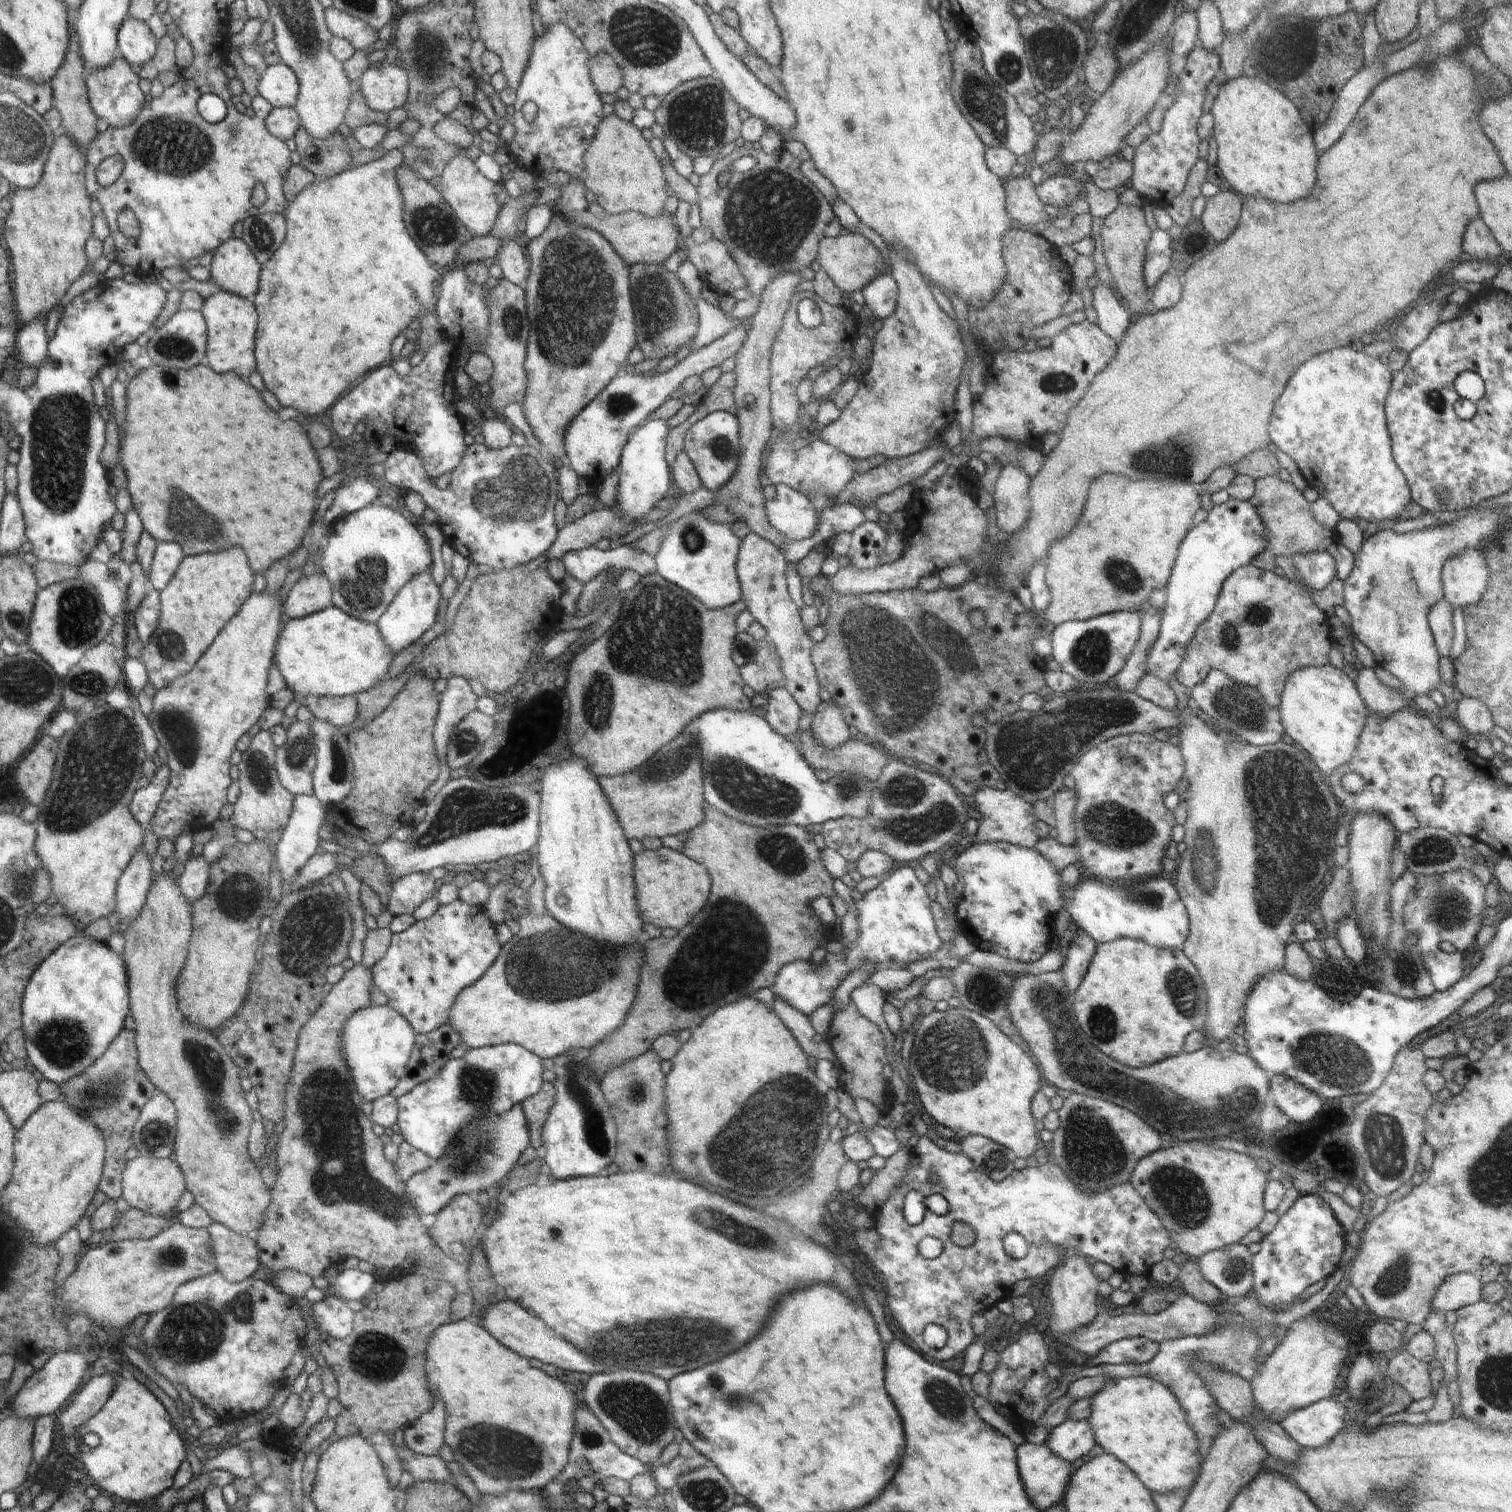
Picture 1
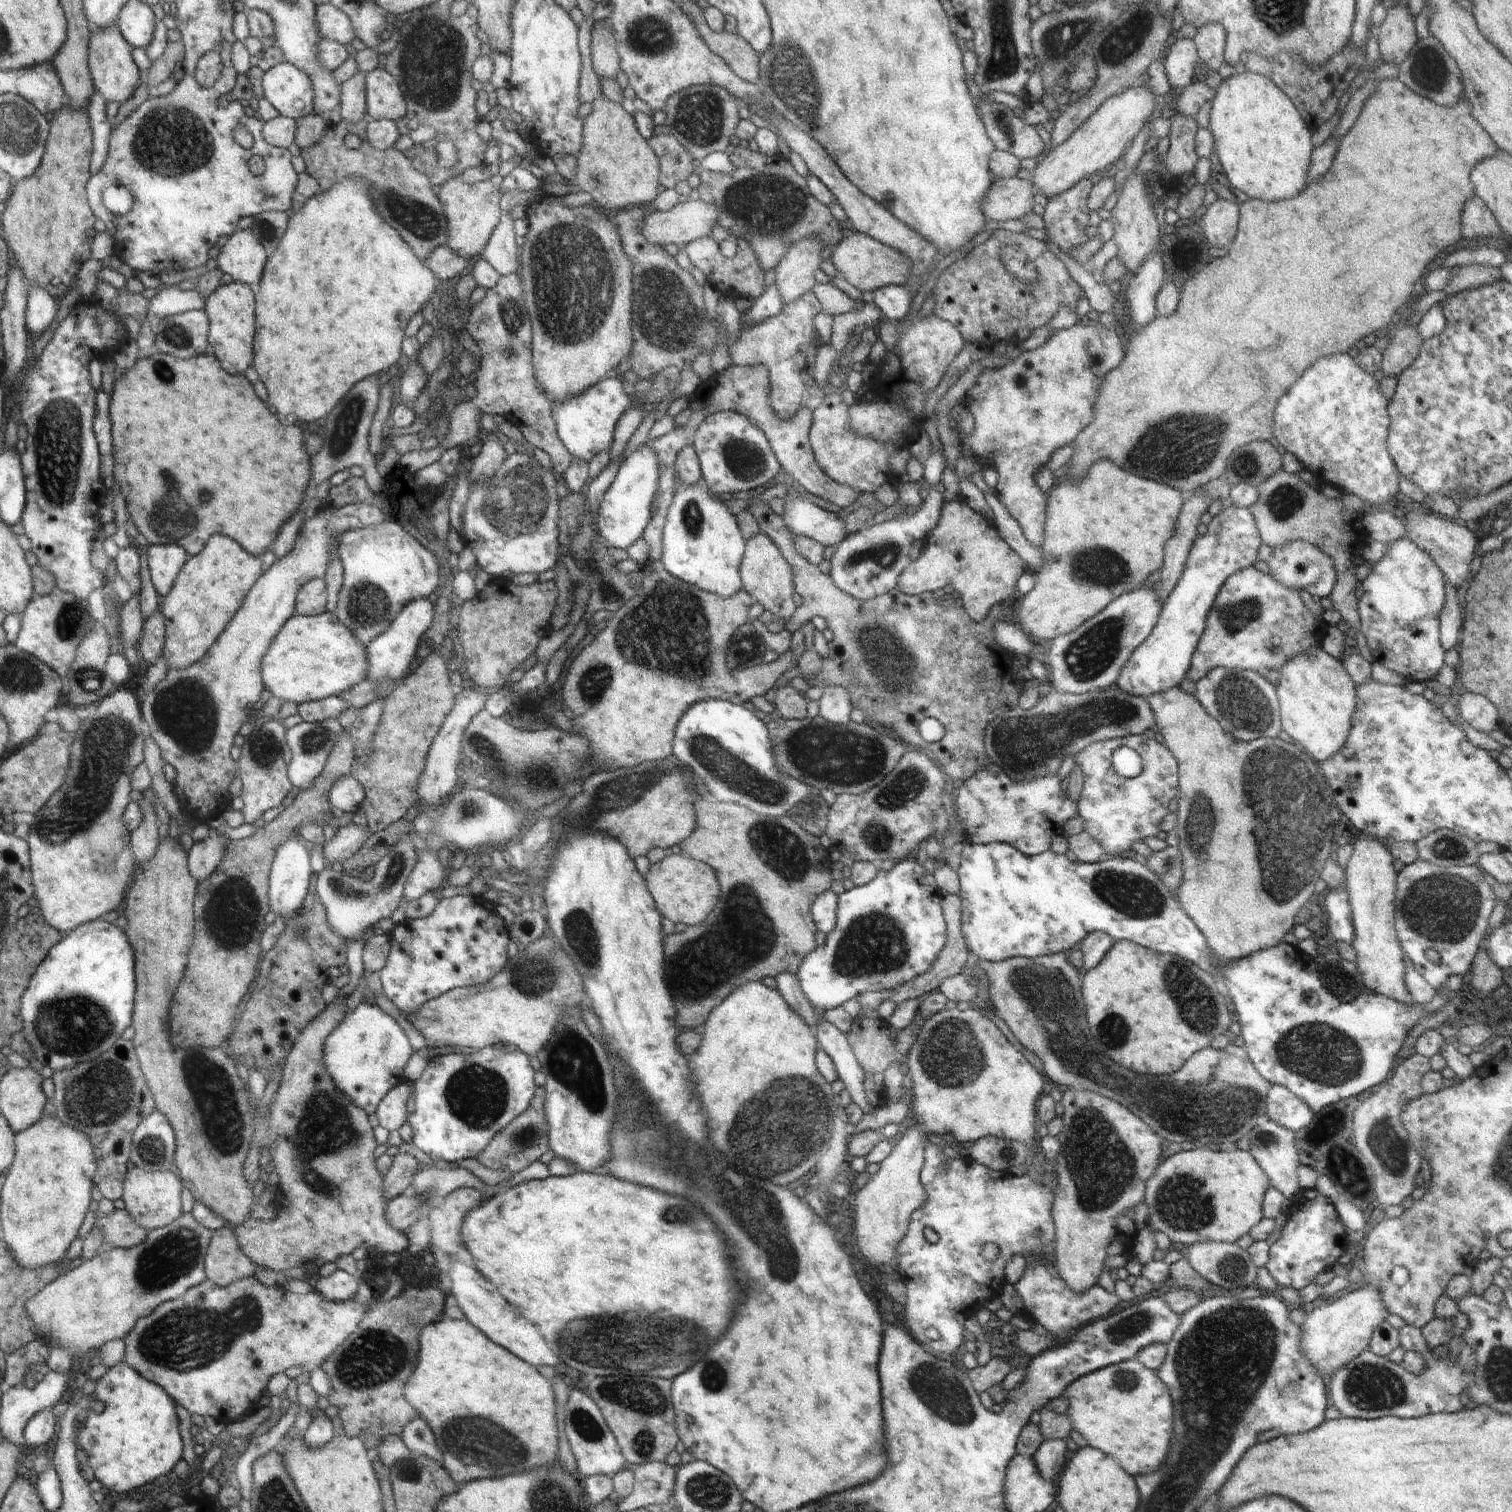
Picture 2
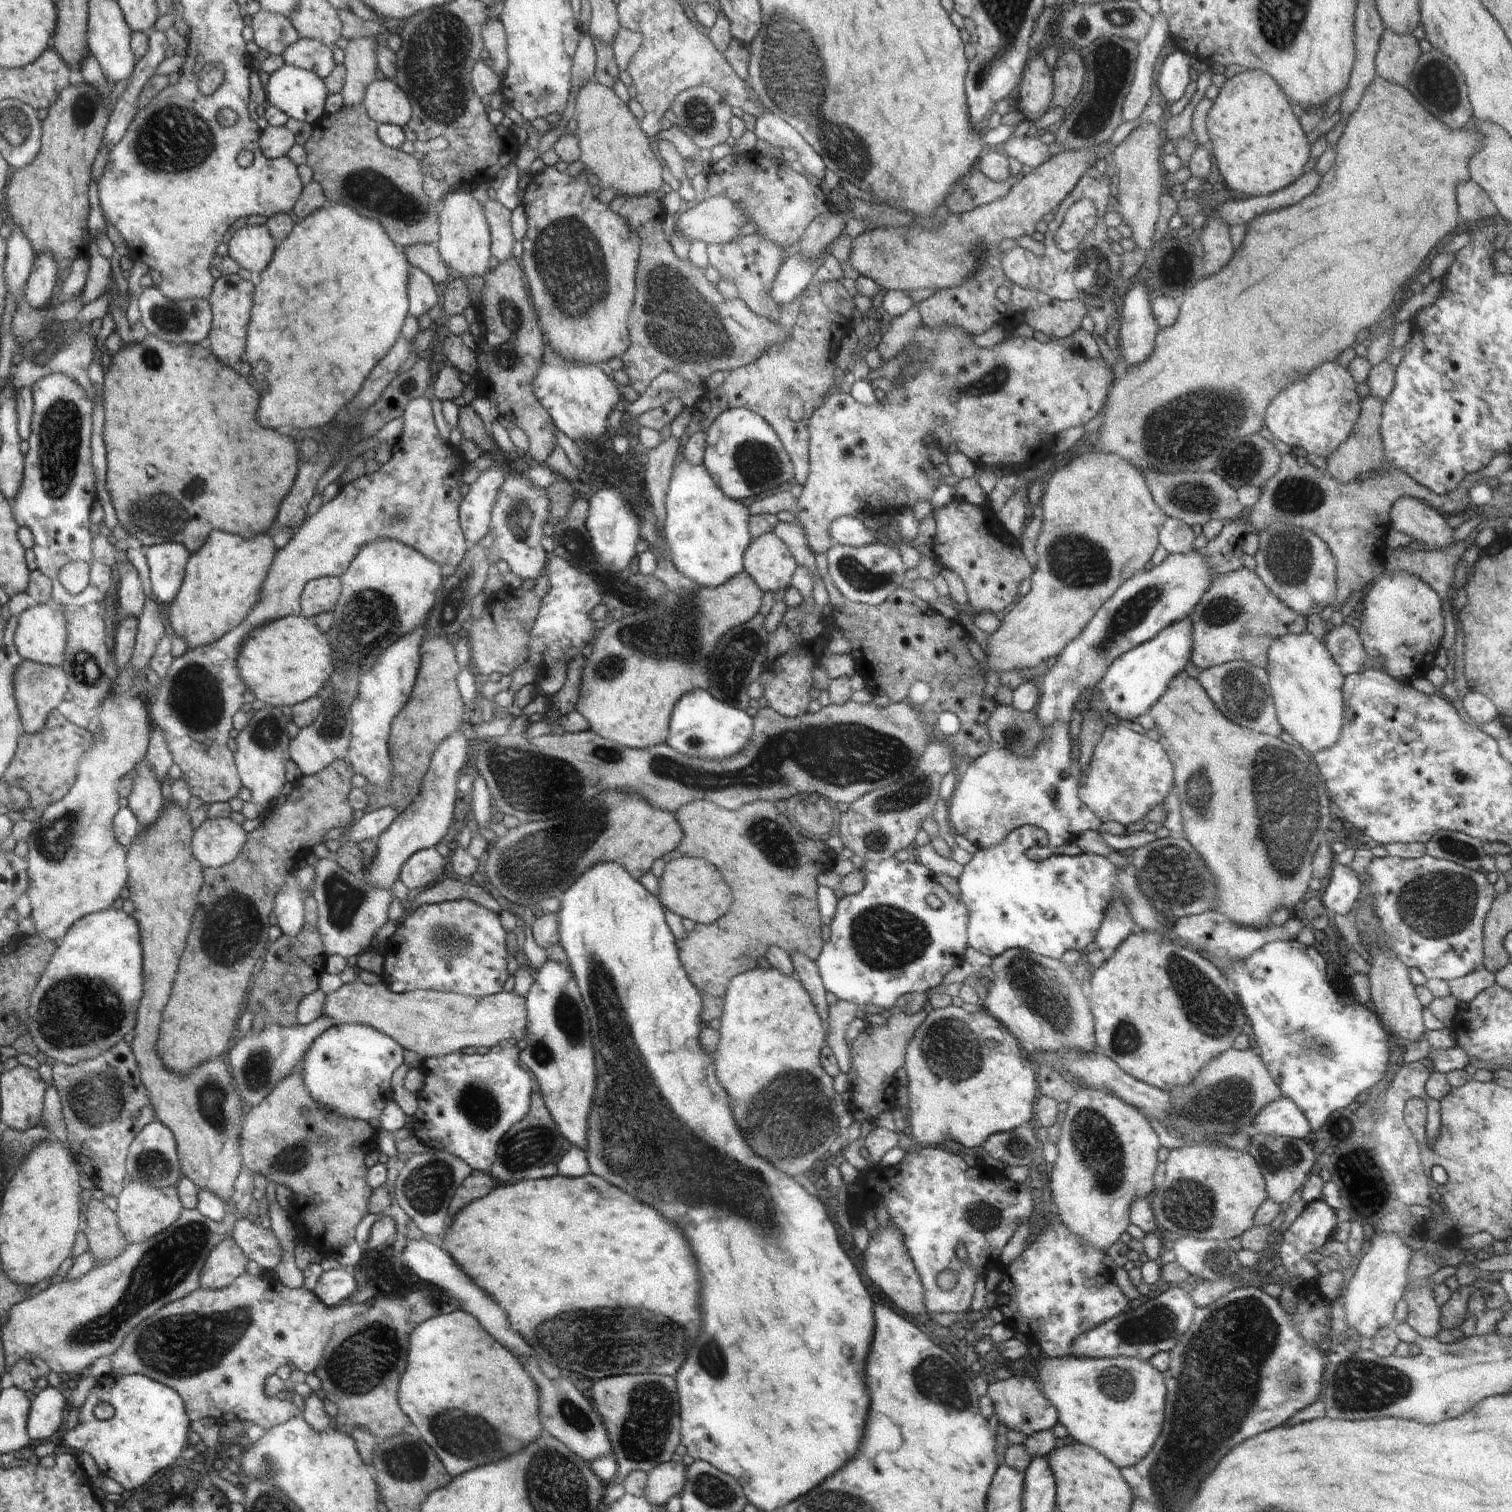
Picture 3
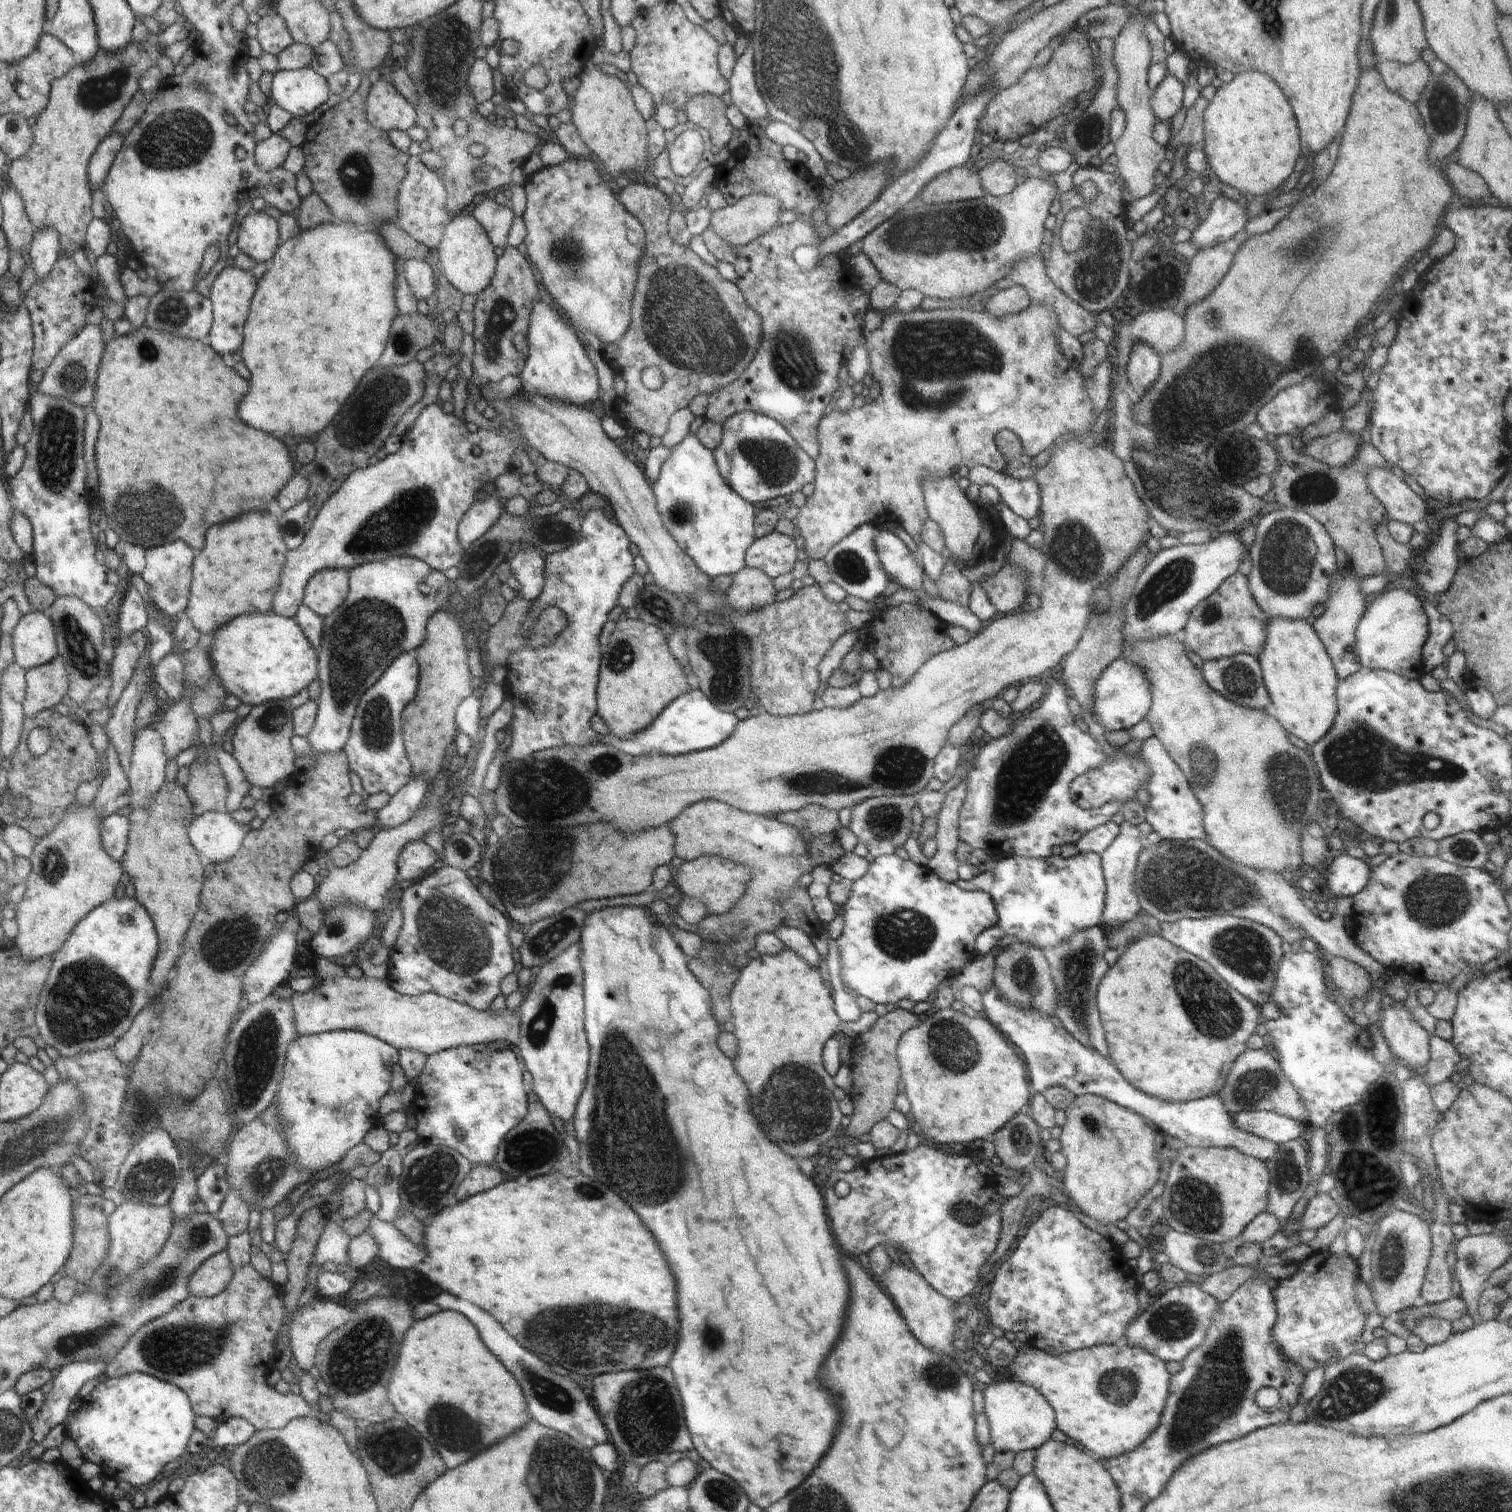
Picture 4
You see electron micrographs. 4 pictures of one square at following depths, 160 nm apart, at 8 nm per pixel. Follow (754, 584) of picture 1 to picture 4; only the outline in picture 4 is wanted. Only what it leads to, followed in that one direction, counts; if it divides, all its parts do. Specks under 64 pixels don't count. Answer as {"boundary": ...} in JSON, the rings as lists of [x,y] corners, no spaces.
{"boundary":[[[776,531],[759,537],[746,552],[746,566],[758,568],[774,578],[788,574],[798,558],[794,540]]]}

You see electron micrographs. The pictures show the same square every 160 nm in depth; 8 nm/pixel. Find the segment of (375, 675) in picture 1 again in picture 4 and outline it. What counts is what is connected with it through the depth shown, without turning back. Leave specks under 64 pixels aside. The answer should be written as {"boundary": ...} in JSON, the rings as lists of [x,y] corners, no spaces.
{"boundary":[[[272,612],[264,614],[244,614],[244,616],[238,616],[237,619],[230,620],[230,623],[226,624],[226,626],[214,630],[209,649],[210,666],[214,668],[214,676],[218,678],[218,682],[226,688],[228,694],[234,694],[241,703],[250,704],[252,707],[274,700],[289,700],[294,694],[300,692],[300,688],[306,688],[308,684],[312,683],[314,681],[314,676],[316,676],[316,654],[314,654],[314,652],[316,652],[316,650],[312,648],[312,645],[308,638],[306,638],[295,618],[278,616]]]}

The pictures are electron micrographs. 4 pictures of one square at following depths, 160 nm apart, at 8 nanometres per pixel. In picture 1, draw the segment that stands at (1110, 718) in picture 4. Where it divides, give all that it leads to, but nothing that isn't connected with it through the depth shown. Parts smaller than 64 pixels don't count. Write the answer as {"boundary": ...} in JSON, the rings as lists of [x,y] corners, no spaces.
{"boundary":[[[1229,498],[1221,505],[1216,505],[1208,513],[1206,520],[1193,526],[1180,543],[1174,566],[1165,586],[1165,603],[1161,612],[1160,632],[1147,652],[1145,672],[1157,676],[1168,684],[1175,679],[1190,641],[1194,638],[1197,628],[1210,616],[1217,603],[1223,582],[1238,567],[1250,565],[1262,551],[1268,549],[1265,526],[1257,508],[1250,501]]]}

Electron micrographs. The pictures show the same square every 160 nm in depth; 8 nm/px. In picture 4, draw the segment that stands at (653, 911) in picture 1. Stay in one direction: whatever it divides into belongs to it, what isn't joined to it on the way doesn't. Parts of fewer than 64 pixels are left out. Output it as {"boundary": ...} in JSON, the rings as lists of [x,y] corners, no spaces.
{"boundary":[[[702,856],[692,861],[685,861],[674,874],[677,876],[677,887],[682,892],[682,896],[702,900],[706,904],[706,908],[710,910],[710,915],[726,914],[735,907],[745,895],[750,878],[752,878],[750,870],[746,866],[734,864],[734,862],[718,858],[718,856]]]}

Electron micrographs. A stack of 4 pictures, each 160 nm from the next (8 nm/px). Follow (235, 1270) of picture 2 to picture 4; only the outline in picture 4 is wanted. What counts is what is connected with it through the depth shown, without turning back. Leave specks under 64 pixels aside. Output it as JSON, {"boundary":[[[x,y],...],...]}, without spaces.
{"boundary":[[[226,1250],[218,1252],[217,1255],[210,1256],[190,1280],[190,1295],[217,1296],[229,1287],[233,1276],[234,1268],[230,1264],[229,1253]]]}

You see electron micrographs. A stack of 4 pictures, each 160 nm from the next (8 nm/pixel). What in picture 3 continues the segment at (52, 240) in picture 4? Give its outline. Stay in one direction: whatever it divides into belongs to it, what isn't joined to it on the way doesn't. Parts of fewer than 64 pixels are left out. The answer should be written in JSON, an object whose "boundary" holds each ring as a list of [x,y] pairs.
{"boundary":[[[46,252],[37,258],[28,284],[27,301],[36,310],[50,307],[59,284],[58,262],[52,252]]]}

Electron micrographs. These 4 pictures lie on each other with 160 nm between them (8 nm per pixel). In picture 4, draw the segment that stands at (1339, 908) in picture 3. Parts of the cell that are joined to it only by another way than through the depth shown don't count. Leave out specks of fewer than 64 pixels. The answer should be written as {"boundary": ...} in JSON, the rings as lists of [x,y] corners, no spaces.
{"boundary":[[[1352,856],[1336,857],[1327,870],[1326,883],[1330,896],[1354,897],[1366,887],[1370,867]]]}

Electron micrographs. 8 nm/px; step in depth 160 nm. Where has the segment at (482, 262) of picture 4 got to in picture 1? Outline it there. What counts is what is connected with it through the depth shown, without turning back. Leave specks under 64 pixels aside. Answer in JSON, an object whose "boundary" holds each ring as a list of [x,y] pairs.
{"boundary":[[[462,150],[450,158],[437,181],[445,201],[453,208],[453,211],[461,219],[461,223],[466,225],[474,237],[490,235],[495,225],[498,224],[502,208],[509,205],[509,195],[503,181],[490,182],[476,170],[474,161],[466,158]]]}

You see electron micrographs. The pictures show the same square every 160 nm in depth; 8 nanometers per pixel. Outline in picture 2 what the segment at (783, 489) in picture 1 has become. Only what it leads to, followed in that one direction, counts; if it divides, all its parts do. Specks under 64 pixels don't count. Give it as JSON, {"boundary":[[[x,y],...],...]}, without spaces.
{"boundary":[[[802,496],[783,499],[784,511],[780,515],[794,536],[802,535],[827,546],[837,546],[849,533],[846,518],[826,511]]]}

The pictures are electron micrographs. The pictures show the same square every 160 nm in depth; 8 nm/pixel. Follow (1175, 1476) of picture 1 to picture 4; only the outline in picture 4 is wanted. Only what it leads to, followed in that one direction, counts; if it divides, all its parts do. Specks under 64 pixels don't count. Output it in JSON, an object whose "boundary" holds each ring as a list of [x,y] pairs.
{"boundary":[[[1098,1344],[1060,1355],[1029,1346],[1022,1352],[1018,1351],[1018,1356],[1007,1369],[1012,1379],[1031,1385],[1048,1400],[1055,1413],[1057,1430],[1063,1432],[1069,1442],[1083,1446],[1083,1450],[1090,1454],[1100,1454],[1102,1458],[1126,1454],[1158,1428],[1168,1399],[1171,1376],[1160,1358],[1152,1356],[1140,1346],[1123,1344]]]}

